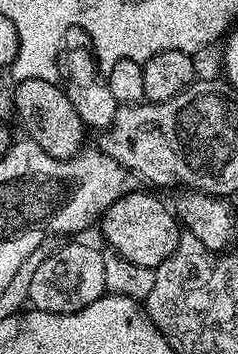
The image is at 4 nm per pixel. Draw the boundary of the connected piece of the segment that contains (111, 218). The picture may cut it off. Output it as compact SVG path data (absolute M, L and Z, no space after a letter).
M140 188L124 194L110 208L106 208L98 219L100 234L109 242L111 253L121 254L134 264L146 264L158 267L178 248L182 227L173 211L164 207L160 198L152 194L143 194Z

